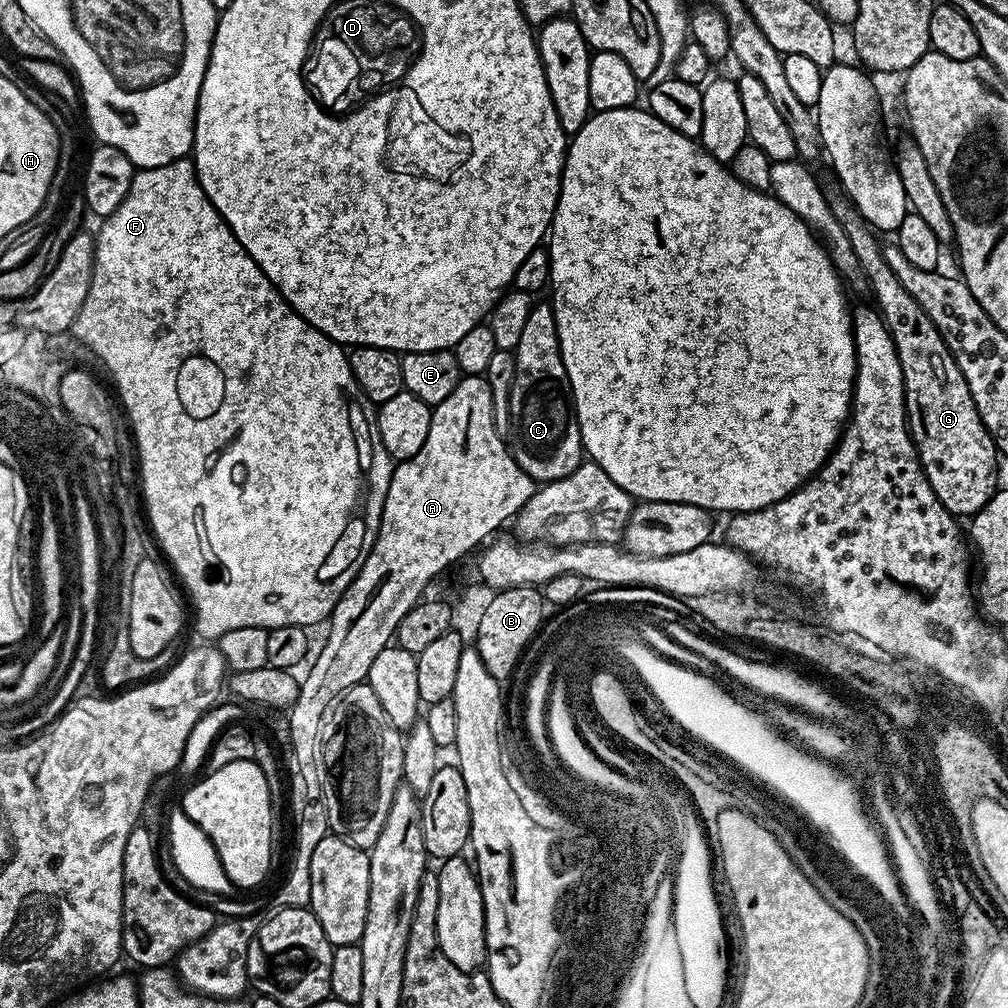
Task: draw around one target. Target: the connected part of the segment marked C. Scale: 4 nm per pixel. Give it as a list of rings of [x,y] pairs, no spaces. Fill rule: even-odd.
[[[537,303],[532,309],[530,318],[526,318],[526,327],[522,330],[522,338],[518,338],[518,346],[514,349],[516,358],[516,377],[512,383],[510,390],[510,410],[508,411],[508,428],[512,432],[512,440],[510,436],[510,451],[514,459],[518,462],[518,466],[522,470],[526,470],[526,474],[530,474],[530,478],[537,482],[547,482],[550,480],[561,480],[566,478],[566,474],[570,474],[585,459],[586,453],[584,443],[580,437],[580,427],[576,421],[576,408],[572,404],[572,391],[570,390],[570,382],[566,374],[566,366],[562,362],[562,354],[560,353],[560,343],[558,342],[558,334],[556,333],[556,323],[554,322],[554,314],[552,313],[551,303]]]

